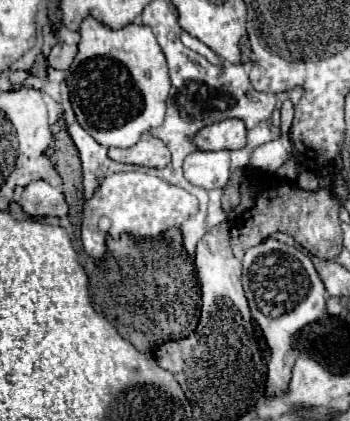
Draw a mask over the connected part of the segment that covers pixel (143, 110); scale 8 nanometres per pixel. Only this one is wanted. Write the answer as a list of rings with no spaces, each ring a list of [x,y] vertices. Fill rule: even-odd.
[[[92,16],[84,18],[84,22],[80,26],[78,52],[76,52],[72,66],[68,68],[66,84],[70,90],[70,104],[76,114],[78,124],[86,132],[90,132],[90,136],[98,144],[102,144],[106,148],[112,148],[112,146],[130,148],[132,144],[138,142],[142,132],[156,128],[164,120],[166,98],[170,92],[170,78],[168,78],[166,58],[164,58],[160,44],[150,26],[132,22],[120,30],[112,30]]]

